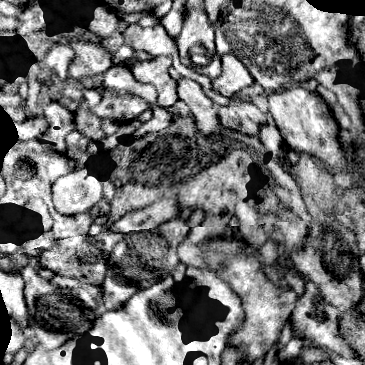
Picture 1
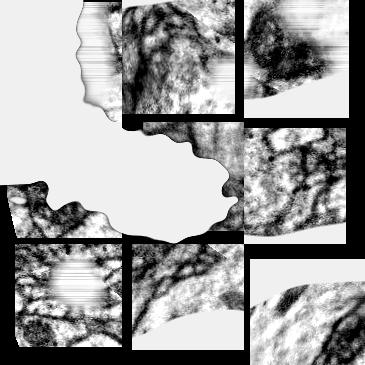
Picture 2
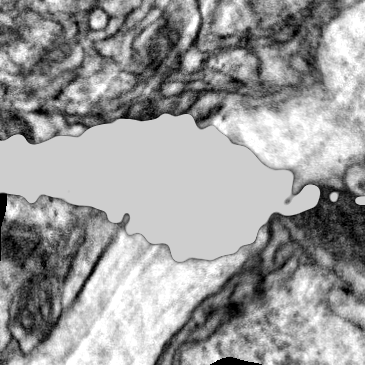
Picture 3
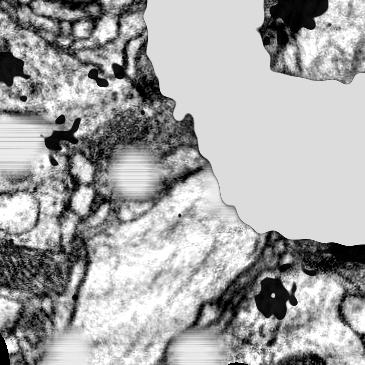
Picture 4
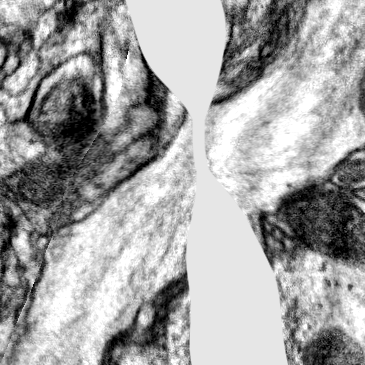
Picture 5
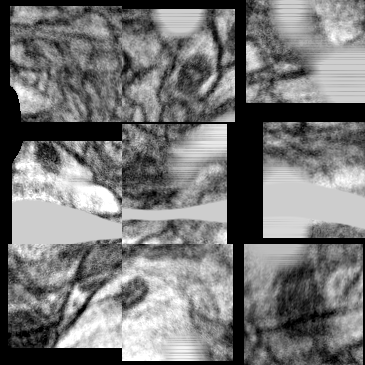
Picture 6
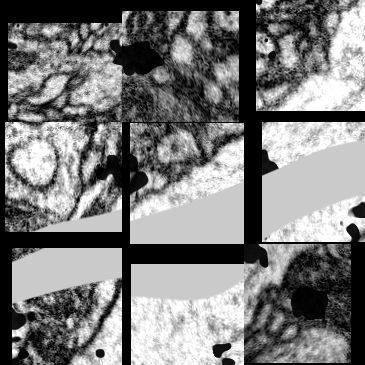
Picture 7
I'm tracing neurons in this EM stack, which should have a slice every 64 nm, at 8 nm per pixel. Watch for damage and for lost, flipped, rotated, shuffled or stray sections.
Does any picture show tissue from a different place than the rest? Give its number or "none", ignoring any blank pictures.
none

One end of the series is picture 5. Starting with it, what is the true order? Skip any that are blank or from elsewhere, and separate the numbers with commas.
5, 4, 7, 3, 2, 6, 1

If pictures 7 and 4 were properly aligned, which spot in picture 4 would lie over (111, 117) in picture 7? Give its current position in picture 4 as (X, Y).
(92, 139)

